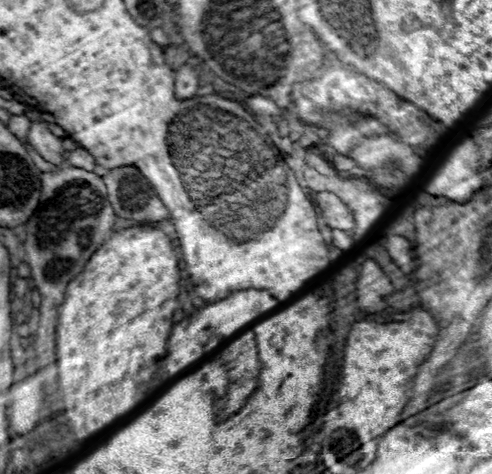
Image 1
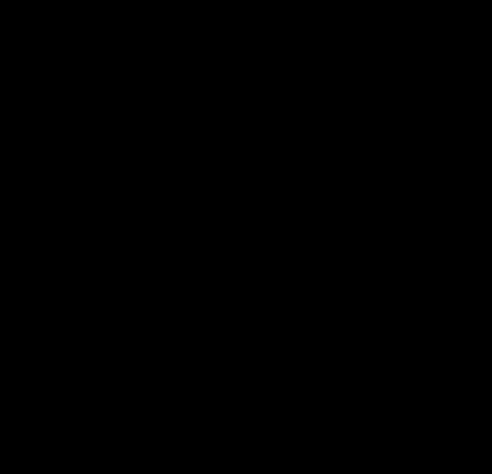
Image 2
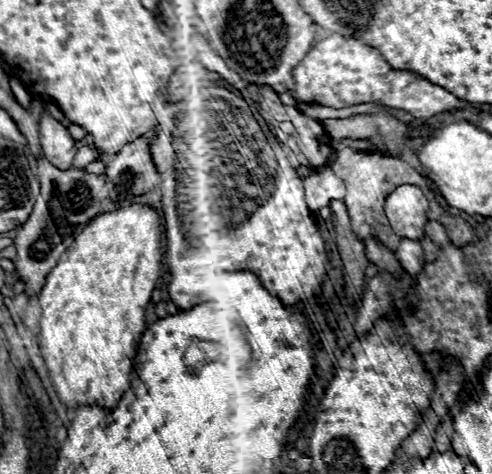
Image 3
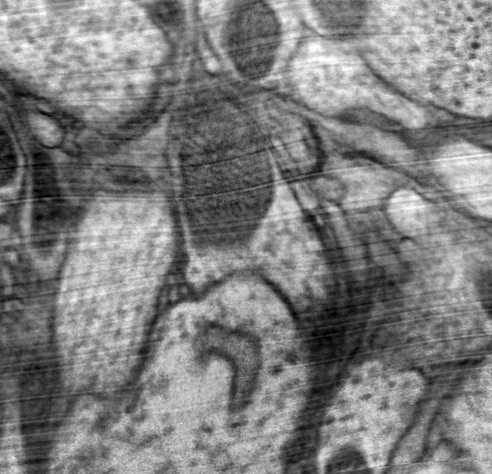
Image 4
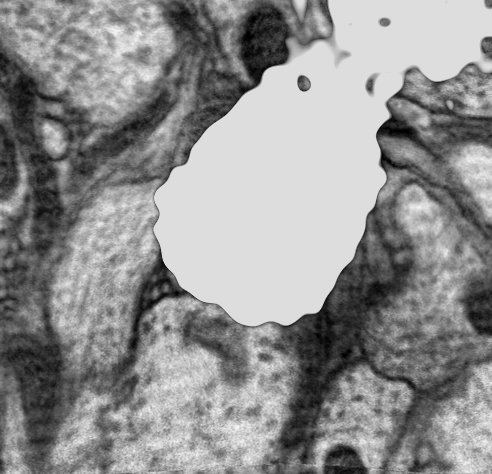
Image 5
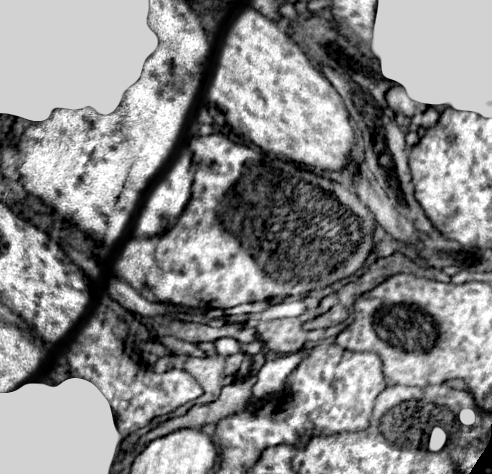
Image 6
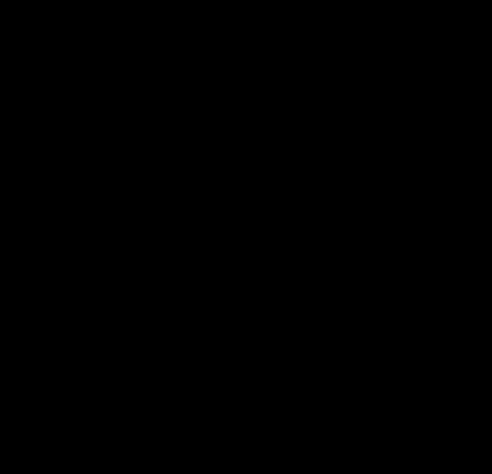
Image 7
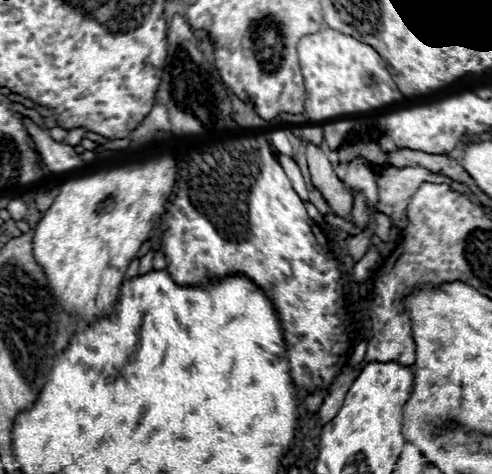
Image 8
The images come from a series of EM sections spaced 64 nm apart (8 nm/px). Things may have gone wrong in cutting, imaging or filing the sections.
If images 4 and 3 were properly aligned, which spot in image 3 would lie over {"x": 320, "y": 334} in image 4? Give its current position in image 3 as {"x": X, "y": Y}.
{"x": 312, "y": 325}

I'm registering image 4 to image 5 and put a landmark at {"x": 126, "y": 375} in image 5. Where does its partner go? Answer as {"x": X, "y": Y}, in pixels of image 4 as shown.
{"x": 131, "y": 384}

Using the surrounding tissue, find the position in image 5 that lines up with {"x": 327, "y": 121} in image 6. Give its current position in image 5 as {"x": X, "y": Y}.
{"x": 118, "y": 195}

